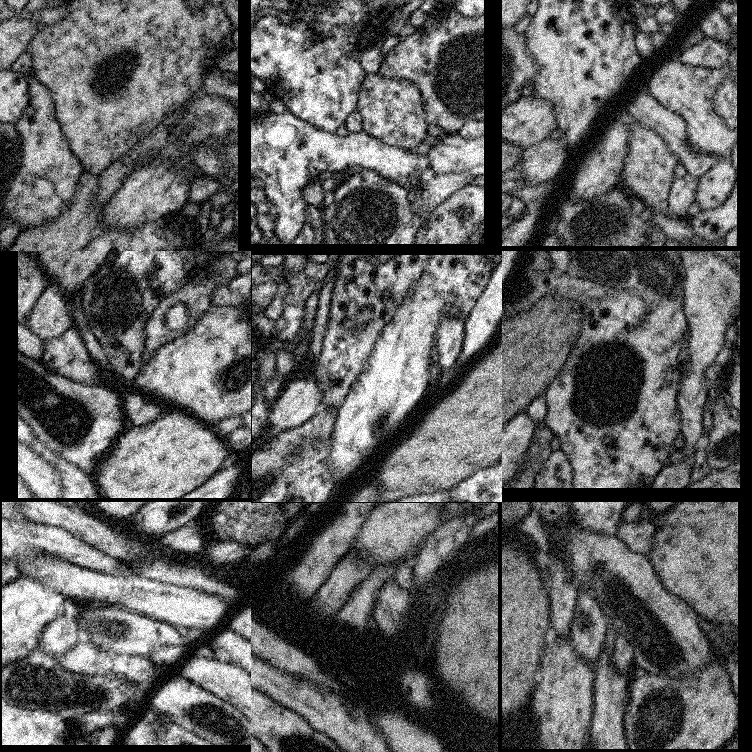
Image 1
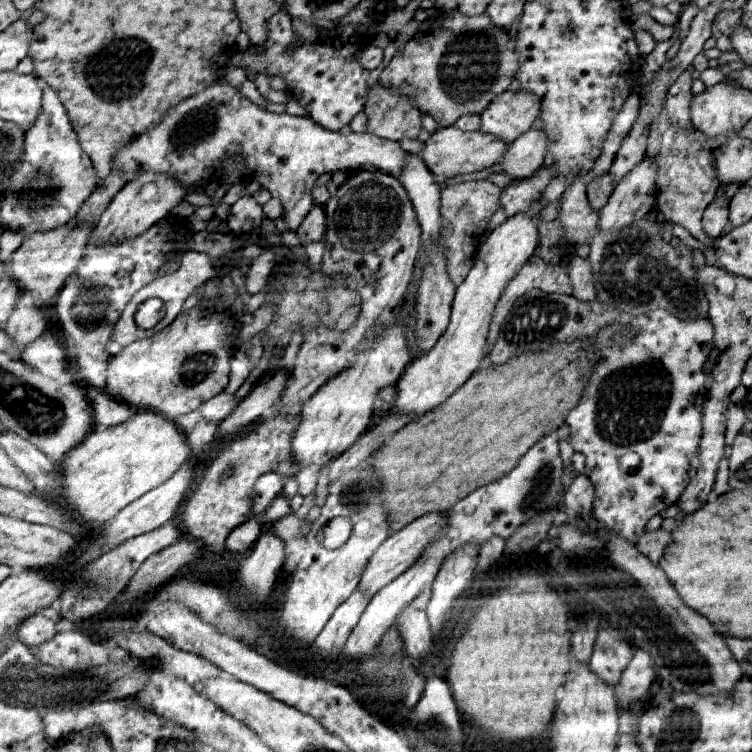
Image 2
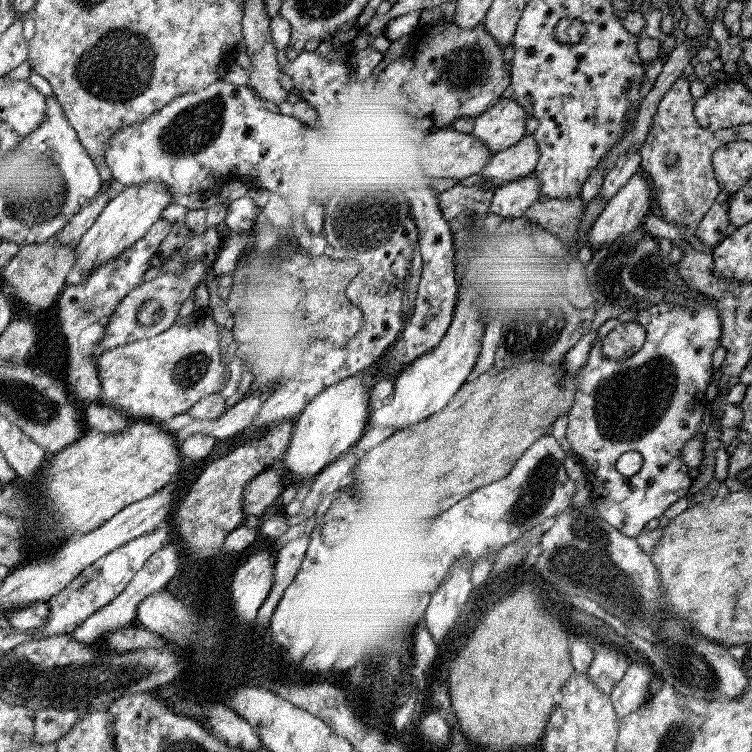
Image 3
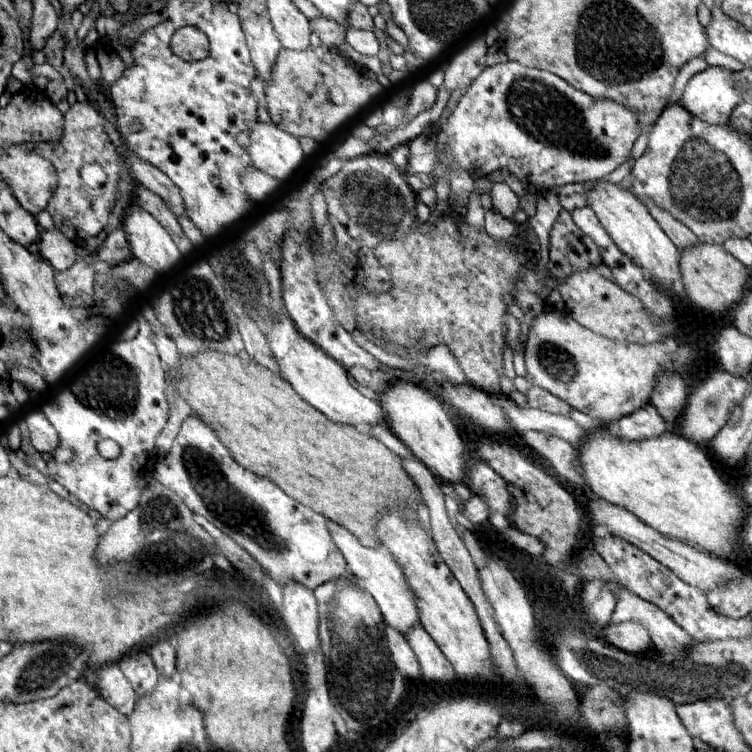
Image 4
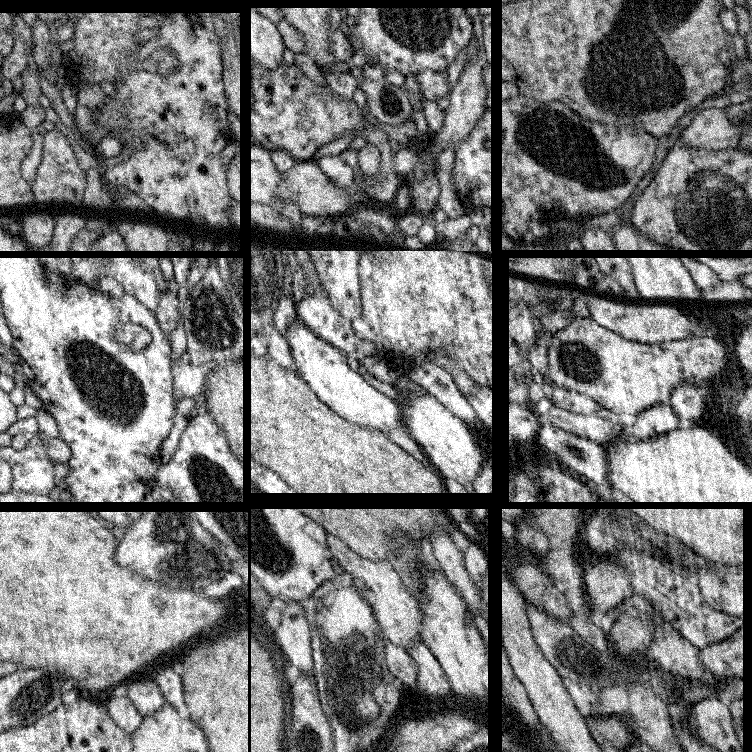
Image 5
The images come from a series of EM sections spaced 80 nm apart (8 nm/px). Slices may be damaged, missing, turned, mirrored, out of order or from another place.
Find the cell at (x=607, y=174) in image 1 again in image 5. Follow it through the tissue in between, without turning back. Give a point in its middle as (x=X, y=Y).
(x=144, y=235)

